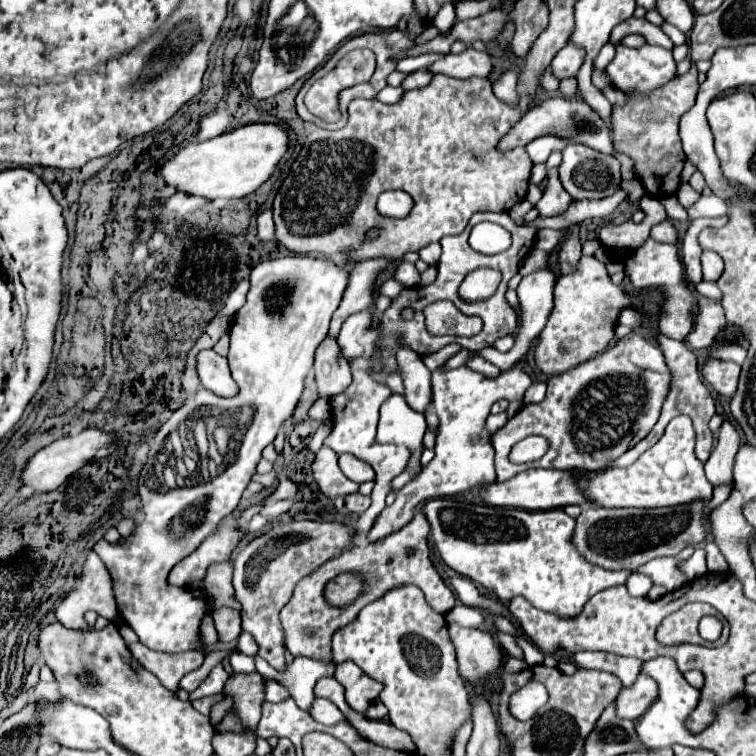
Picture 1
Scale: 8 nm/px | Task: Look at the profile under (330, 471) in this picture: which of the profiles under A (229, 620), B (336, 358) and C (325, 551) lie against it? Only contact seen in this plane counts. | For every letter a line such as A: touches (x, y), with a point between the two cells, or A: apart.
A: apart
B: apart
C: apart

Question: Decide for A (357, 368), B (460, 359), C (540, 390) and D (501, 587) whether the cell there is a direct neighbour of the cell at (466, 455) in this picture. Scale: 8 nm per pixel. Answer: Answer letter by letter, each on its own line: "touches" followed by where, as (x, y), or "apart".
A: touches (374, 520)
B: touches (453, 368)
C: touches (526, 389)
D: touches (434, 497)

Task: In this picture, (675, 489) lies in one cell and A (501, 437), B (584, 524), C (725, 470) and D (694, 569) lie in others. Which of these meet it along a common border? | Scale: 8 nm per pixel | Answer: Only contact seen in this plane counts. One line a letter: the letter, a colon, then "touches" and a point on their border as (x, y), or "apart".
A: touches (592, 471)
B: touches (646, 507)
C: touches (706, 476)
D: apart

